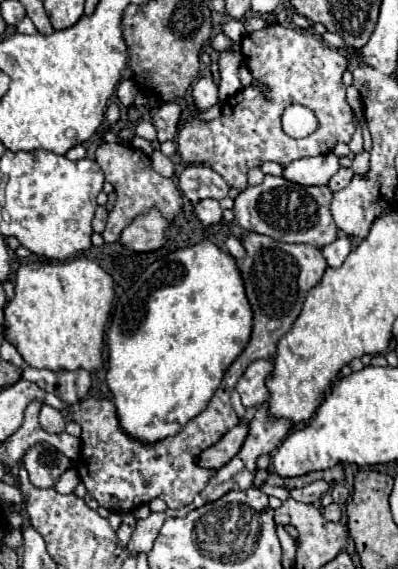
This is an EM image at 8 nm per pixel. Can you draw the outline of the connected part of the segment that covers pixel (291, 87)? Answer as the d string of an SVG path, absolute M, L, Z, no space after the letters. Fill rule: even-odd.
M273 23L245 35L241 53L259 85L251 83L233 95L233 99L227 99L221 105L221 117L215 121L203 123L189 119L176 139L177 152L182 159L209 163L229 185L243 191L247 187L247 171L259 167L263 161L275 161L285 167L301 157L329 153L339 141L351 141L355 123L353 111L345 101L347 87L341 81L349 63L337 49L327 47L315 35L305 35L293 27ZM291 103L309 107L319 119L319 129L305 139L291 139L281 129L281 113Z

